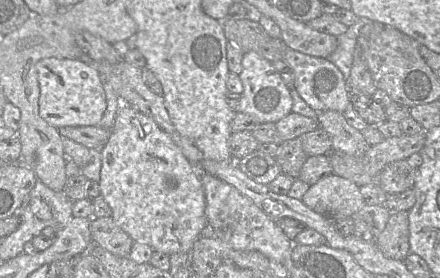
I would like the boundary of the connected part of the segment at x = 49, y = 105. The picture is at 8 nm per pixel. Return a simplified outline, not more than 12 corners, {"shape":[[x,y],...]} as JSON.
{"shape":[[81,59],[36,64],[39,114],[57,129],[97,126],[107,99]]}

